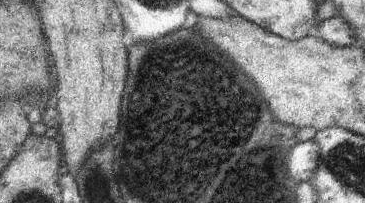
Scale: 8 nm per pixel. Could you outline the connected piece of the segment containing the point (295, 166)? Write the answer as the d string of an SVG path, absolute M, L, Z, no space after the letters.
M316 139L300 142L292 148L292 155L288 155L288 173L297 182L310 182L315 177L322 163L320 148Z

